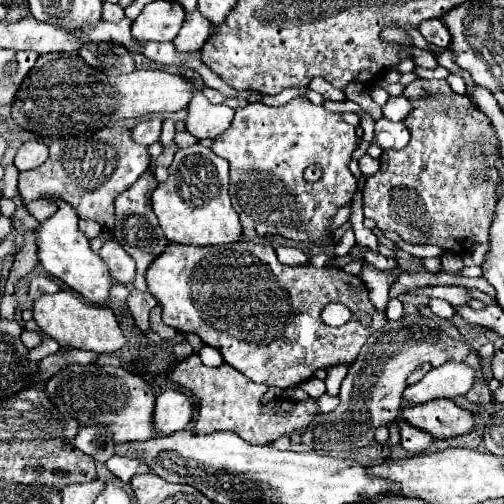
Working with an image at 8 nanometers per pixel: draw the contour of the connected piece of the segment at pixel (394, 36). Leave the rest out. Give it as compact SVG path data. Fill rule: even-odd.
M384 26L384 30L382 30L380 36L382 36L384 42L404 42L404 44L412 44L412 38L400 26Z

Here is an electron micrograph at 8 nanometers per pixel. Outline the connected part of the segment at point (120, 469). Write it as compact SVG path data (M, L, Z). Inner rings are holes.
M112 456L108 462L106 462L108 470L118 478L122 480L124 484L128 484L132 480L132 476L136 474L144 474L144 472L150 472L150 468L140 462L140 460L132 460L132 458L124 458L124 456Z

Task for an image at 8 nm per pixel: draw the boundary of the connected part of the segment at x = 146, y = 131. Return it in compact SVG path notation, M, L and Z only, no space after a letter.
M146 118L140 120L134 128L132 128L132 140L144 146L150 146L154 142L158 142L160 138L160 130L162 130L162 120L160 118Z

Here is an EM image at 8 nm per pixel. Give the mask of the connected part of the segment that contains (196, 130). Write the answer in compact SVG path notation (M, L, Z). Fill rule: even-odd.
M200 92L192 98L192 104L188 106L188 120L186 120L186 130L196 136L198 140L202 138L216 138L222 132L228 130L230 122L234 118L234 108L228 104L212 106Z

